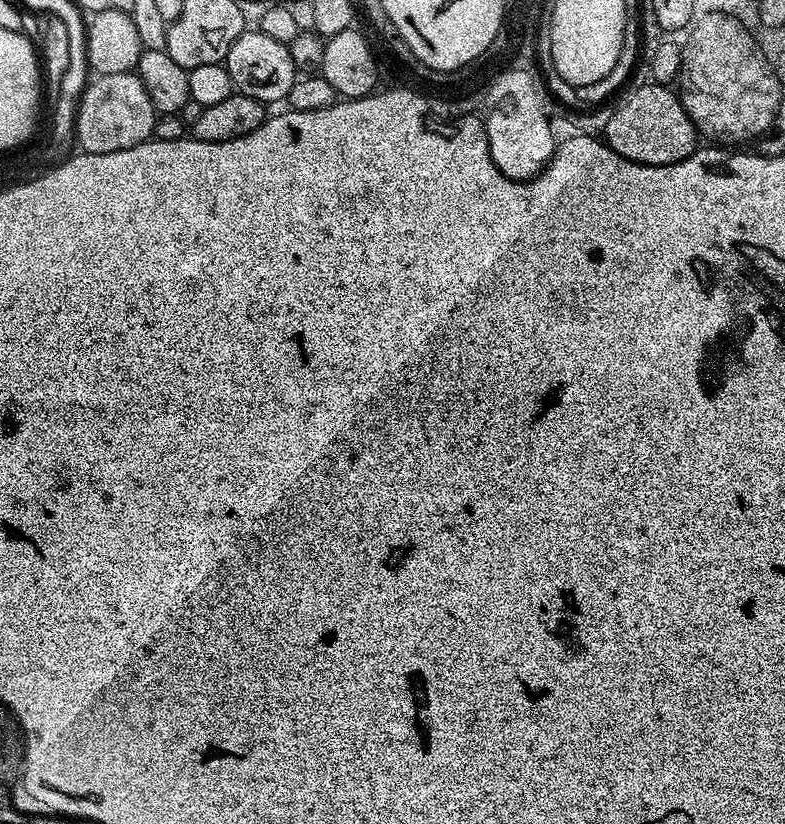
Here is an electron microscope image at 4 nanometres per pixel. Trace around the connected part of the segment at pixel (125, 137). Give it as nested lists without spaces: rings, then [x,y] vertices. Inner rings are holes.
[[[135,71],[109,76],[96,76],[84,89],[76,113],[74,140],[85,152],[110,154],[114,150],[126,150],[153,139],[158,113],[146,86],[142,86]]]

